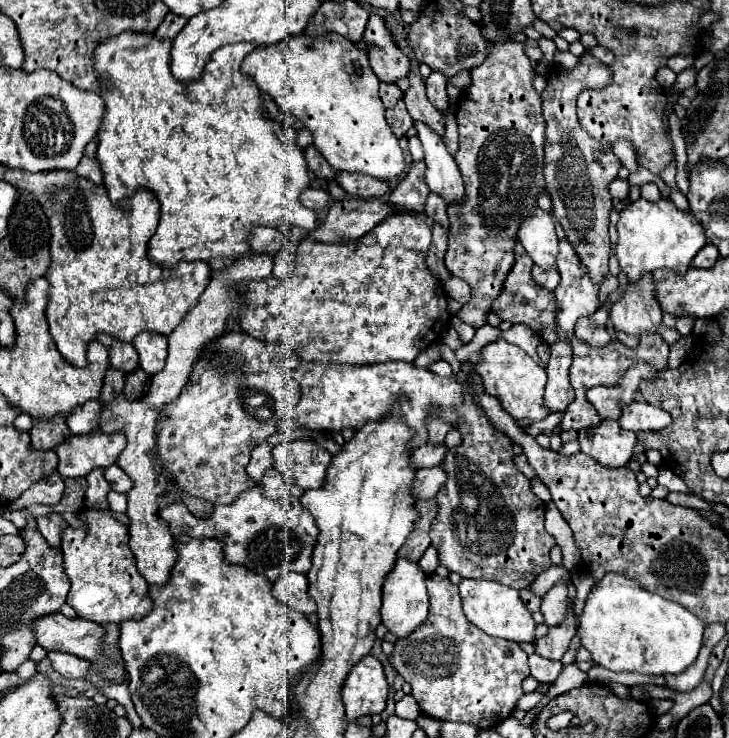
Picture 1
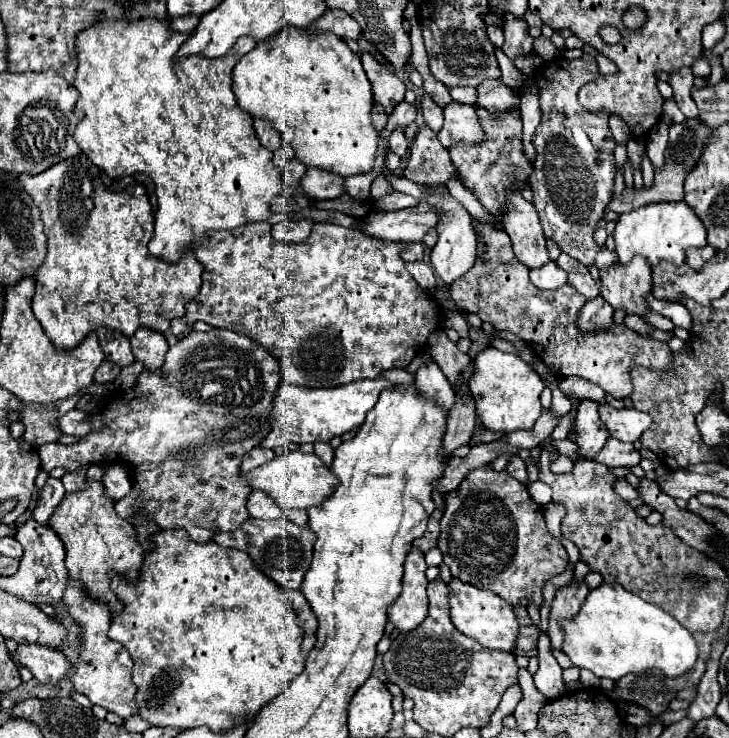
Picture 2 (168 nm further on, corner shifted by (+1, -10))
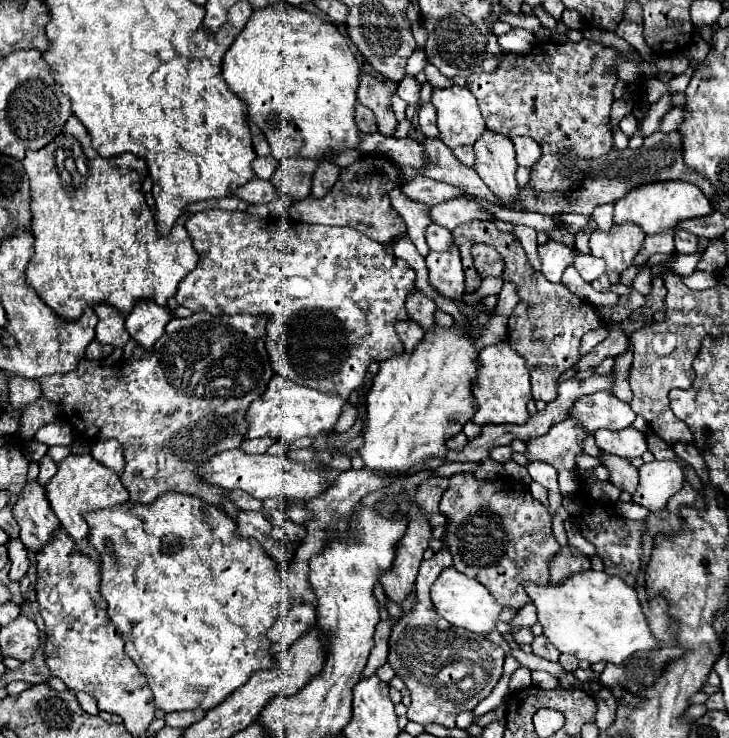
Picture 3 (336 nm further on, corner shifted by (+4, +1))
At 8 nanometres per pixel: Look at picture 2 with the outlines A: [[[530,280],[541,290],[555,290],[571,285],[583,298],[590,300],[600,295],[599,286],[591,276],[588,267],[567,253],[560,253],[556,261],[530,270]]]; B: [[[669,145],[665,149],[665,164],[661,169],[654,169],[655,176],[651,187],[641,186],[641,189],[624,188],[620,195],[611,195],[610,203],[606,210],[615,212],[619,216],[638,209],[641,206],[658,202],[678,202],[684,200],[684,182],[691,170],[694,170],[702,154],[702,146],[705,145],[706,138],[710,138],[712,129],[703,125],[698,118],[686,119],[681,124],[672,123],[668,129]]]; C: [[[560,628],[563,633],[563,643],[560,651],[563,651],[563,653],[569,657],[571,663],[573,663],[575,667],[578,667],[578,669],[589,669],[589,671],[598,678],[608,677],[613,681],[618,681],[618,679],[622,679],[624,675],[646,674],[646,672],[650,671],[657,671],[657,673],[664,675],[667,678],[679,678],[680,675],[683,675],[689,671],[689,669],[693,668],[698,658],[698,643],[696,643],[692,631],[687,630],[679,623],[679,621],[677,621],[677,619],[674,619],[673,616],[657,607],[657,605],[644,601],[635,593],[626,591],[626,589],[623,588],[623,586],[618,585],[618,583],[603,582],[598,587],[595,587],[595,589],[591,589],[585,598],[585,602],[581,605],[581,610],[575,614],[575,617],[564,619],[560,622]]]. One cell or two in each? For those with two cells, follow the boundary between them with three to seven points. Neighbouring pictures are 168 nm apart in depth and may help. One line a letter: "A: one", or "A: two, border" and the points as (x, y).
A: two, border (556, 261), (555, 263), (567, 275), (567, 283)
B: one
C: one

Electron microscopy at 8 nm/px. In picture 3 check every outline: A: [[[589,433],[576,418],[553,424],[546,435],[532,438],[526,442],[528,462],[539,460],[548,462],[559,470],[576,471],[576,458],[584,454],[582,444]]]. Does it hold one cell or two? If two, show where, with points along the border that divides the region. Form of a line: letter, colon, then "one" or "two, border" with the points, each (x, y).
A: one

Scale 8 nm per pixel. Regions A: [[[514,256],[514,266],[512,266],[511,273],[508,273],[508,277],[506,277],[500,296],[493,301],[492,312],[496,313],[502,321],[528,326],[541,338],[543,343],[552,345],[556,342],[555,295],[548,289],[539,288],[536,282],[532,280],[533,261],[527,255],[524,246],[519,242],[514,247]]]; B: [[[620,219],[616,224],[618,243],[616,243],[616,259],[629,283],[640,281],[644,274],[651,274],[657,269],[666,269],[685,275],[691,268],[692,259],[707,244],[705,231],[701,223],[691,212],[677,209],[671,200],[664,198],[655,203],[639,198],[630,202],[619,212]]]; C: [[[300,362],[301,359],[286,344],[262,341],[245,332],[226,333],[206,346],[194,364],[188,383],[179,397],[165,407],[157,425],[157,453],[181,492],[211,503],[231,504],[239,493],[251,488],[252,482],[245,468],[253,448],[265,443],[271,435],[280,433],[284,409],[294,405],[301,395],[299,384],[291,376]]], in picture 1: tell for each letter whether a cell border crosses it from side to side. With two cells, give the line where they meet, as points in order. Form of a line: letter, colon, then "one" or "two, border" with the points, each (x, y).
A: one
B: one
C: one

